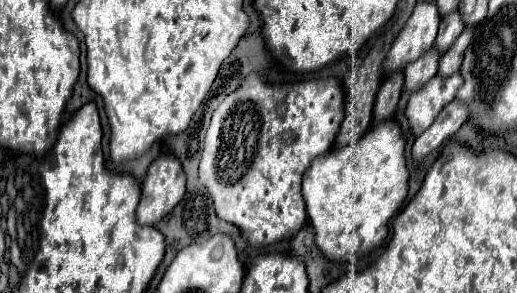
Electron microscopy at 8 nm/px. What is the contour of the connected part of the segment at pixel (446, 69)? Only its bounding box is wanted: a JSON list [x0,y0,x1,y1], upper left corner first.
[437,27,473,77]

